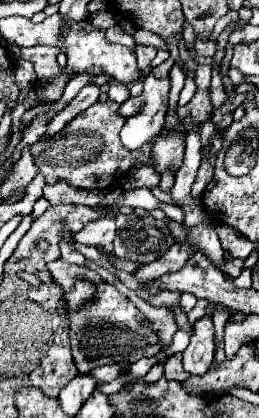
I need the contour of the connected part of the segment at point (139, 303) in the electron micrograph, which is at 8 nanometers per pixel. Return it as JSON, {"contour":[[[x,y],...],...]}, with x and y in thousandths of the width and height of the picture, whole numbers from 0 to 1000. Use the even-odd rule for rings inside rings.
{"contour":[[[459,672],[444,677],[452,687],[459,687],[459,696],[591,773],[591,787],[606,792],[606,801],[614,801],[614,811],[622,811],[622,821],[629,821],[629,830],[645,835],[653,830],[653,821],[660,821],[660,806],[676,801],[676,792],[691,787],[683,782],[668,746],[645,734],[591,734],[591,730],[575,730],[560,715],[544,715],[521,696],[506,696],[506,691],[490,691],[483,682],[467,682]]]}

